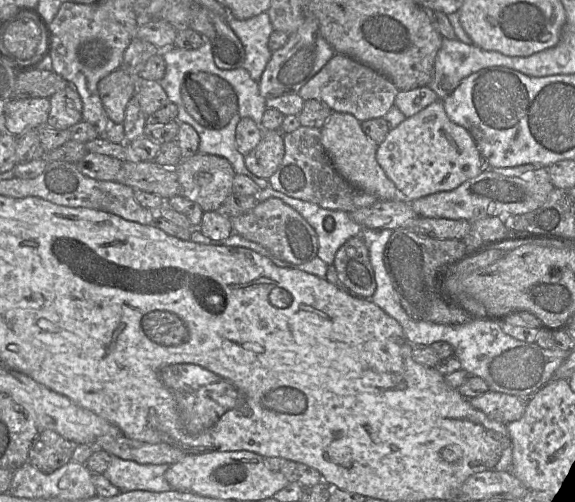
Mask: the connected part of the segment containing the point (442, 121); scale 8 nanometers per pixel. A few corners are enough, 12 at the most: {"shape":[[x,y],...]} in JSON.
{"shape":[[435,101],[376,159],[409,201],[481,173],[472,135]]}

